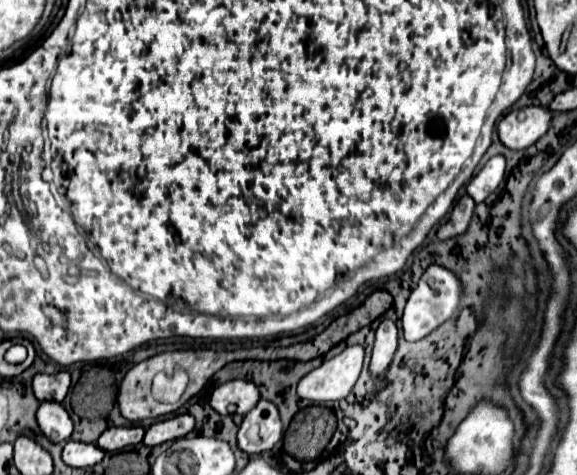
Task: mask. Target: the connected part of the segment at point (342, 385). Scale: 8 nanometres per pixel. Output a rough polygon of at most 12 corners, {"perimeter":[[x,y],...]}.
{"perimeter":[[363,346],[341,354],[299,380],[311,402],[343,400],[361,374]]}

